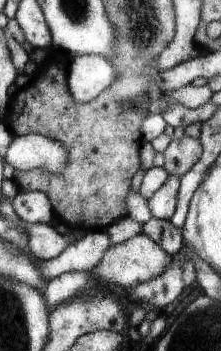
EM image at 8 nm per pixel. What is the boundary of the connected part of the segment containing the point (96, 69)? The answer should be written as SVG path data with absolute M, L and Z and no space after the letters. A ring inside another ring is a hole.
M75 56L67 60L65 78L75 102L89 102L105 92L105 88L113 86L119 72L101 56Z

